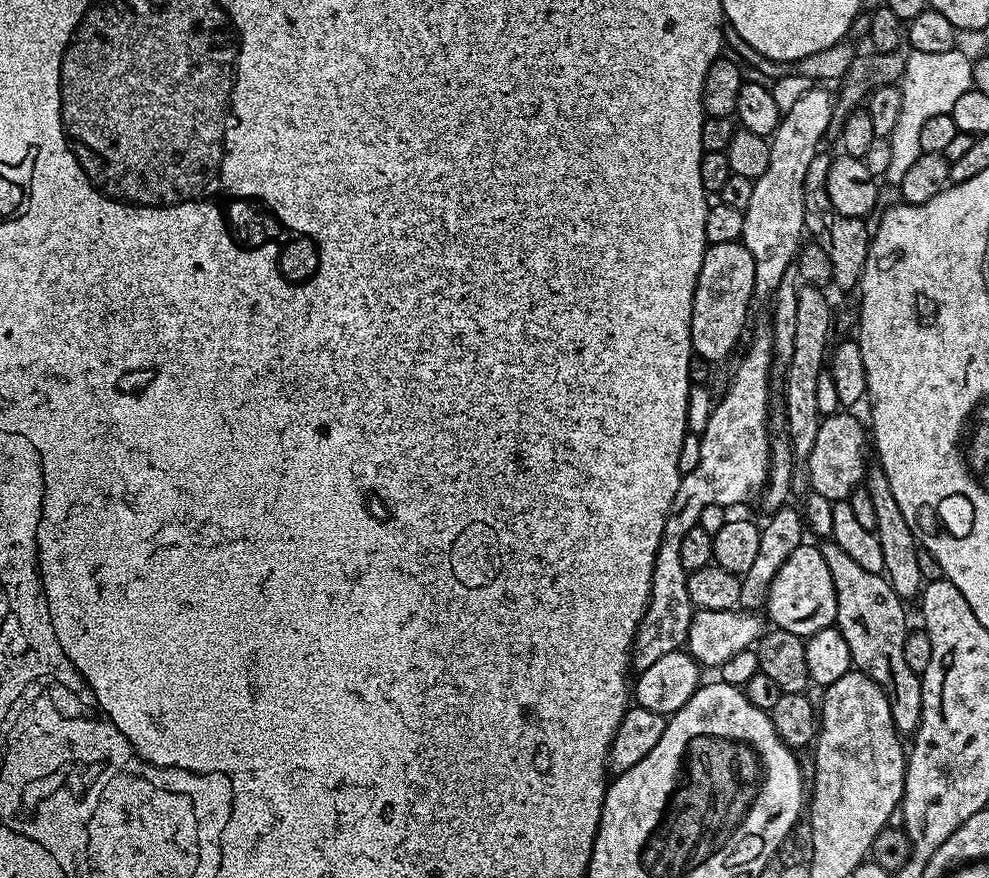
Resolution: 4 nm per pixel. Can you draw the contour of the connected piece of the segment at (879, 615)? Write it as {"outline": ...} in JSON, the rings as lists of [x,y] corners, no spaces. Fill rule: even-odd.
{"outline":[[[832,538],[825,539],[819,549],[822,558],[826,558],[830,578],[834,578],[834,627],[840,631],[842,638],[846,638],[846,646],[850,646],[855,671],[864,672],[885,692],[897,731],[900,734],[915,733],[922,718],[922,686],[920,676],[906,666],[902,651],[910,631],[908,620],[904,617],[905,601],[888,585],[881,573],[871,573],[865,567],[858,566]]]}

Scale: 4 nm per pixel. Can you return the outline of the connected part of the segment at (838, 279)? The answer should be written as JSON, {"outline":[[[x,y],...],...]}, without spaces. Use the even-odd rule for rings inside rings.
{"outline":[[[817,154],[814,162],[810,162],[810,167],[806,170],[804,226],[807,235],[830,258],[830,265],[833,271],[832,284],[835,287],[855,289],[860,283],[860,275],[866,266],[870,243],[870,228],[869,225],[868,228],[864,225],[867,223],[861,217],[838,214],[838,210],[834,210],[834,206],[826,194],[826,174],[830,174],[833,157],[824,155]]]}

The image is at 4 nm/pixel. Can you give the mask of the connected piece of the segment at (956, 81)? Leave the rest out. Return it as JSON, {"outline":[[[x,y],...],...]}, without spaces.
{"outline":[[[913,52],[899,83],[902,94],[902,114],[894,126],[892,135],[887,137],[890,142],[890,167],[886,169],[883,179],[889,184],[899,185],[905,177],[906,170],[922,155],[919,139],[926,122],[936,115],[951,113],[954,102],[972,88],[972,61],[958,52],[943,52],[942,54],[922,54]]]}

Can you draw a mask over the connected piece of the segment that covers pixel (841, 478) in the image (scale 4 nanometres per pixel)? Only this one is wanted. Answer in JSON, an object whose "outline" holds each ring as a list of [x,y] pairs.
{"outline":[[[840,411],[834,415],[823,417],[818,428],[818,435],[814,438],[814,446],[811,447],[810,458],[804,461],[804,468],[808,474],[809,489],[830,501],[830,503],[847,501],[855,488],[863,483],[864,473],[868,469],[866,462],[866,450],[869,451],[868,432],[853,413]]]}

